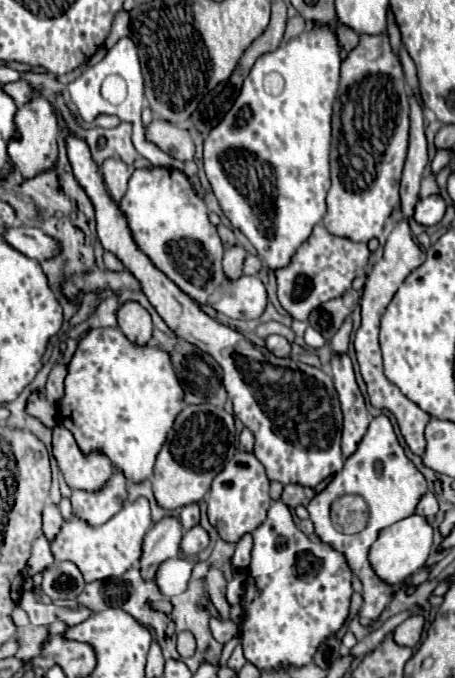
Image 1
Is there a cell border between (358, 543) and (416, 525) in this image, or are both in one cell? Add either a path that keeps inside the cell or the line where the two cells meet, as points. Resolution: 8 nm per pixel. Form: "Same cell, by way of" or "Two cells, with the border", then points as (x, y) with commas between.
Two cells, with the border (395, 587), (382, 582), (376, 576), (376, 572), (370, 566), (368, 552), (370, 551), (370, 546), (378, 539), (379, 531), (416, 513)

